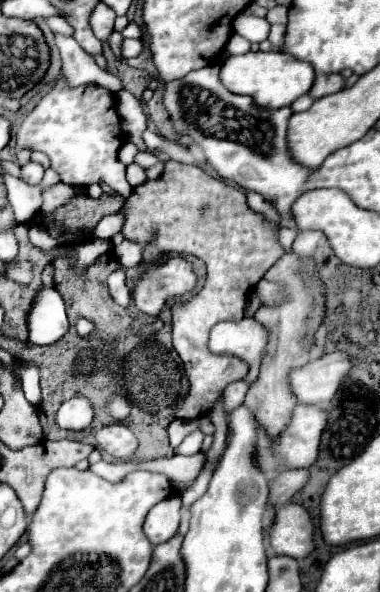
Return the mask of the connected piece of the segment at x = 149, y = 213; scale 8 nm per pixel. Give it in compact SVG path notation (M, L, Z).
M166 161L166 171L156 181L136 187L120 209L124 215L124 239L144 246L143 262L159 262L164 255L194 255L206 263L206 283L188 303L172 309L174 349L184 363L190 393L176 411L178 419L204 417L228 383L240 381L248 365L232 355L214 355L208 349L208 333L220 321L240 321L248 293L286 251L278 243L278 229L262 213L248 207L242 191L210 177L200 167Z

